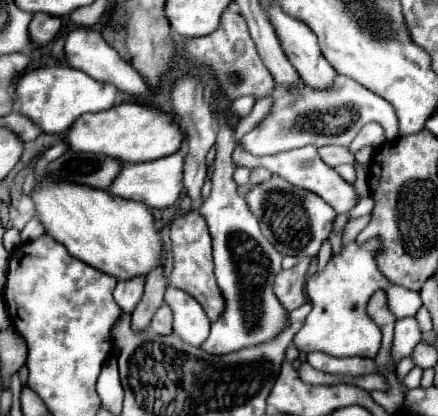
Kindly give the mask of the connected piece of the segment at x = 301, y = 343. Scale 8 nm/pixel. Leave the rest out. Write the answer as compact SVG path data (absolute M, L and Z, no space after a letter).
M368 239L366 243L348 243L342 247L340 255L334 255L322 273L310 275L306 281L306 295L312 305L312 311L294 337L294 345L304 353L324 351L336 357L376 357L380 349L380 329L368 317L366 305L374 291L386 291L389 309L397 319L415 316L422 305L417 291L408 291L404 287L394 287L378 271L376 253L382 249L380 239Z

